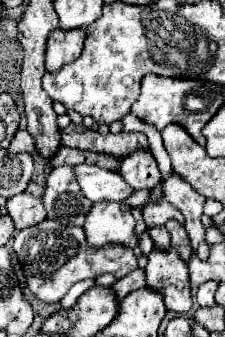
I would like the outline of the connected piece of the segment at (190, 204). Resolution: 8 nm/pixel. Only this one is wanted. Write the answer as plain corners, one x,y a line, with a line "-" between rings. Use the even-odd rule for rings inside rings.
172,174
160,186
164,190
164,198
184,214
186,232
192,244
192,252
196,254
196,248
204,242
204,234
206,234
206,228
200,222
206,198
200,196
196,190
192,190
190,184
184,184
184,180
180,180
180,176
176,174

